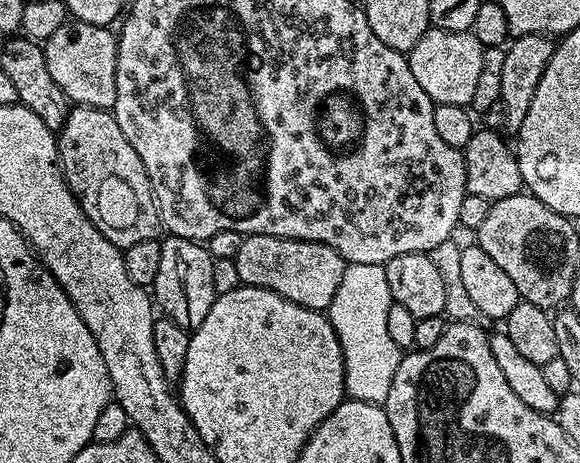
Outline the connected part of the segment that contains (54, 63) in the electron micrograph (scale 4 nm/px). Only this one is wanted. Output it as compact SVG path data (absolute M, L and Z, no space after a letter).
M81 20L65 22L48 40L43 41L46 67L73 105L115 109L116 41L111 27L94 26Z

